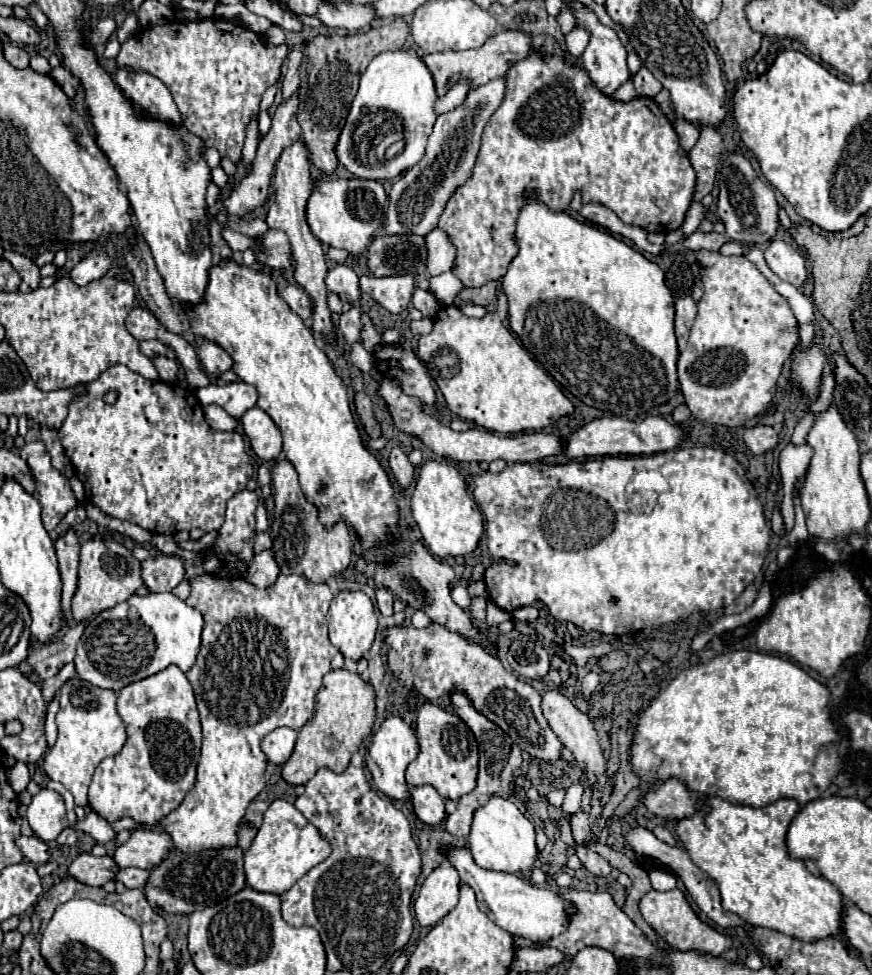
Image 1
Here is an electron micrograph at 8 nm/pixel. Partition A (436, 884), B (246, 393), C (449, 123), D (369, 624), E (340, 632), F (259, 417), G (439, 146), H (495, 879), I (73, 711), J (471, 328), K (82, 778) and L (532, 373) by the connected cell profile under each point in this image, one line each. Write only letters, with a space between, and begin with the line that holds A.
A
B
C G
D E
F
H
I K
J L

